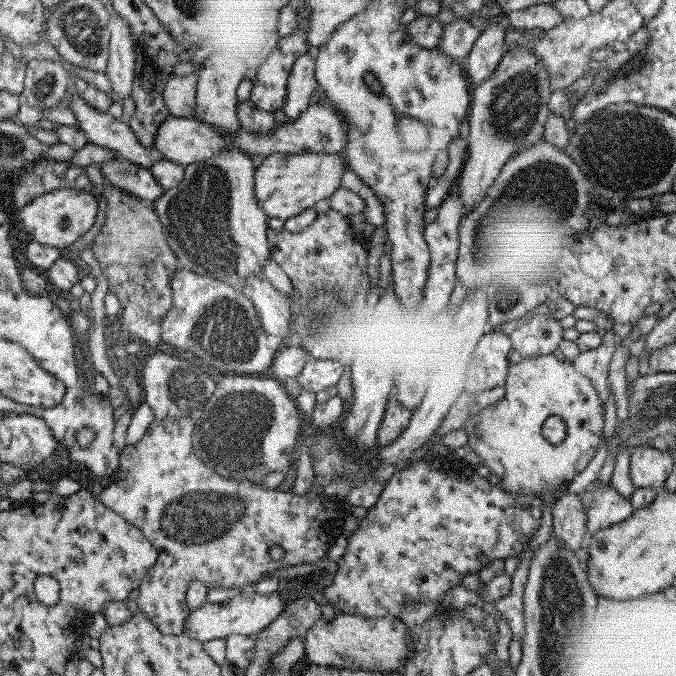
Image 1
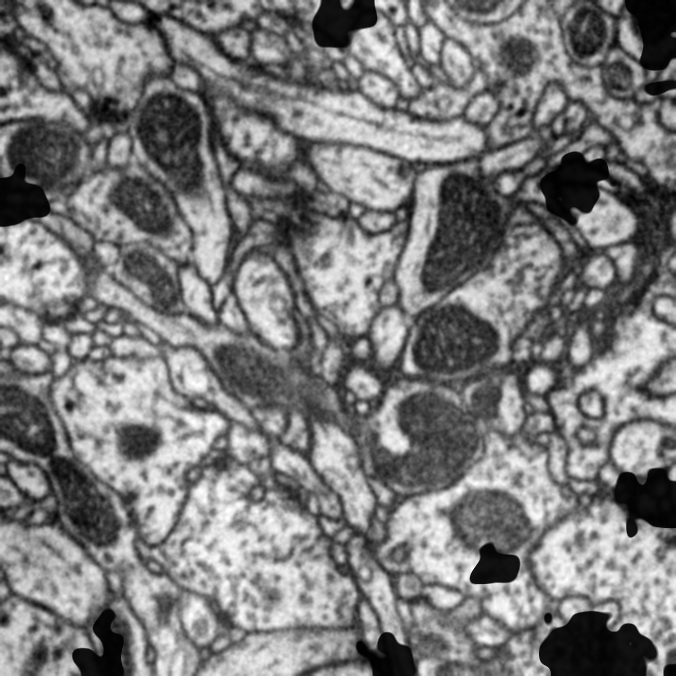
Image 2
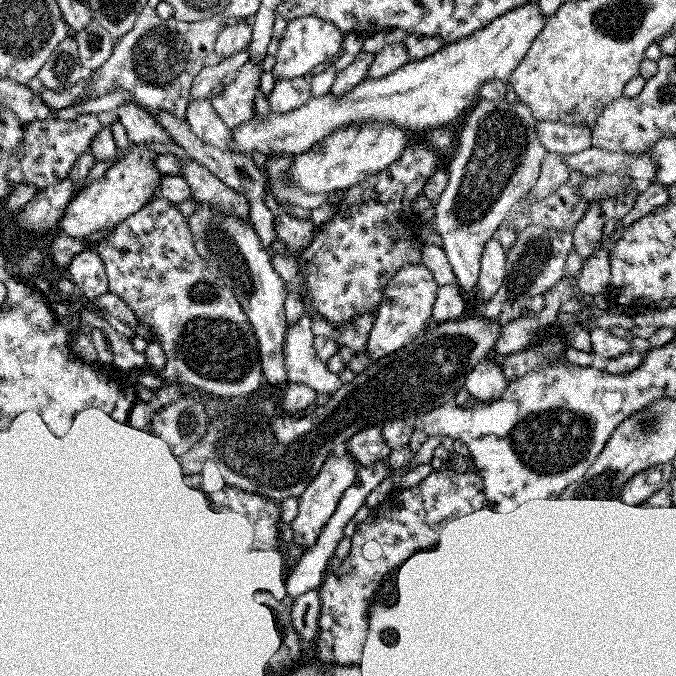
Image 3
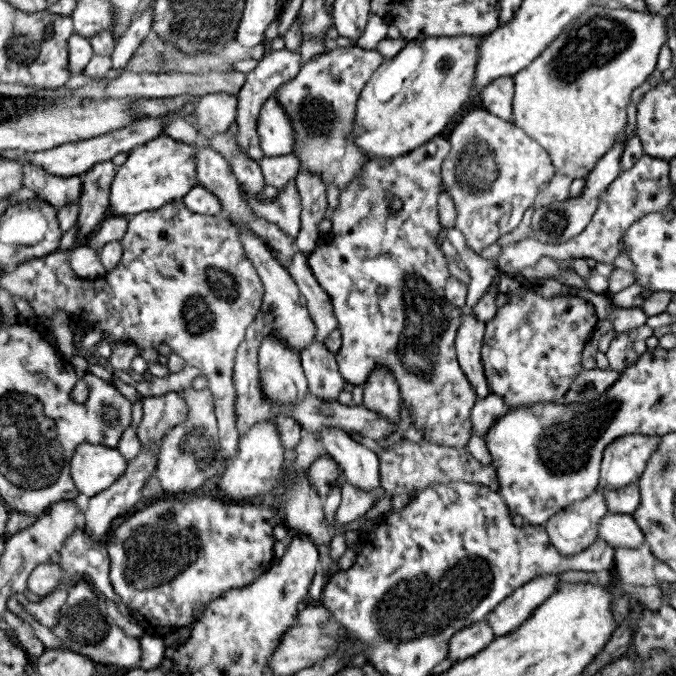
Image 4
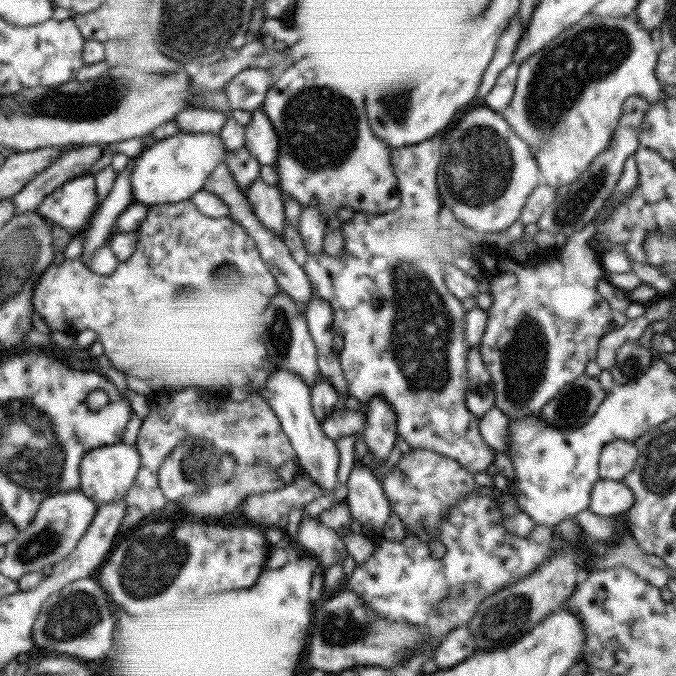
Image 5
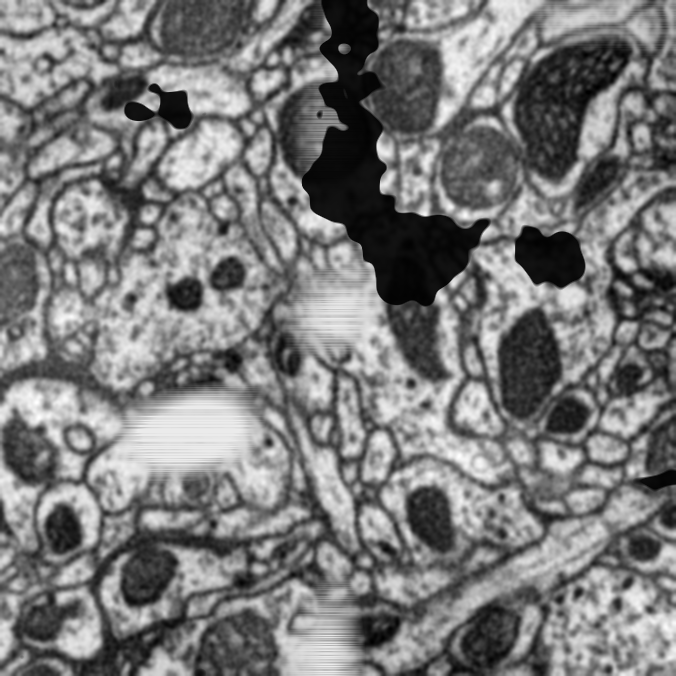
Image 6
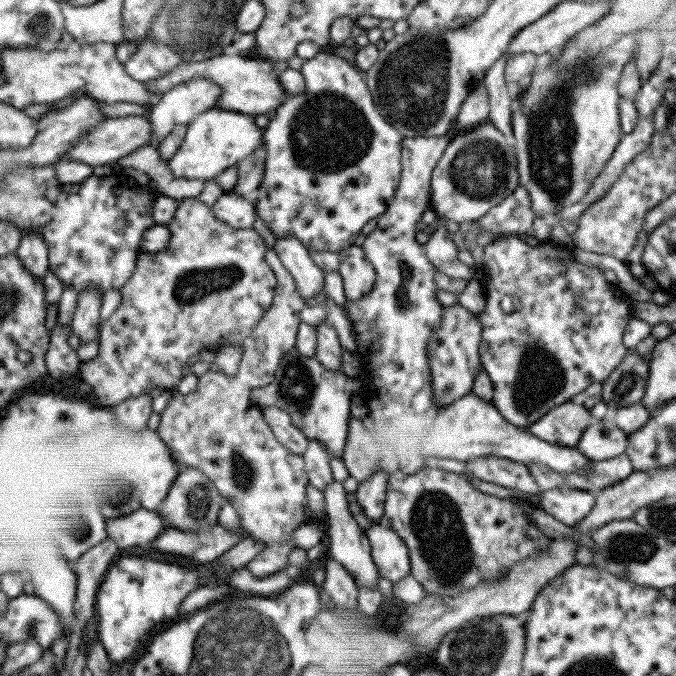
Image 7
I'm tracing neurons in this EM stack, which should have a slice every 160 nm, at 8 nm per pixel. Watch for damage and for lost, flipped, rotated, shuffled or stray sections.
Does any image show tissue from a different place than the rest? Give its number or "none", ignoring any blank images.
none

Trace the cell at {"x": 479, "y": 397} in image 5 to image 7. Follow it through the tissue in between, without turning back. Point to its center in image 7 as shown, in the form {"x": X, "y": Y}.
{"x": 470, "y": 428}

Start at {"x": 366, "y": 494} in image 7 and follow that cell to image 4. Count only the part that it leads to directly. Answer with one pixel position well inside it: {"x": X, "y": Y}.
{"x": 381, "y": 395}

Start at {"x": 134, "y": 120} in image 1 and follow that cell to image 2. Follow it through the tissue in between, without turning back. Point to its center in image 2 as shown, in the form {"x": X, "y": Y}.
{"x": 522, "y": 56}

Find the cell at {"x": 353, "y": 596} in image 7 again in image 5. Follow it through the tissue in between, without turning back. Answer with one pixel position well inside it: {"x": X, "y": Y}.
{"x": 312, "y": 537}

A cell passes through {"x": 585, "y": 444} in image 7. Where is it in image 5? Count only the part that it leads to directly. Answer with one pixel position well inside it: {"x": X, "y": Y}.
{"x": 617, "y": 458}

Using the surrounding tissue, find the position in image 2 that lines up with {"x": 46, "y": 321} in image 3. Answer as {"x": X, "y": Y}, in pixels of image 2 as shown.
{"x": 629, "y": 321}

